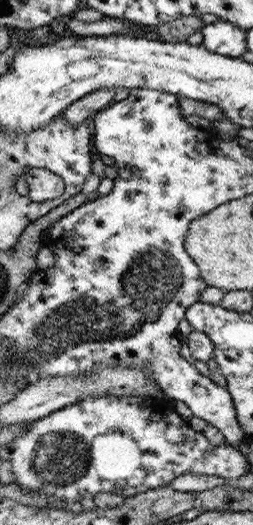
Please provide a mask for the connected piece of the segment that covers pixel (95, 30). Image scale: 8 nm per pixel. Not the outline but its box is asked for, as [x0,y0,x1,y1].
[63,16,135,36]

